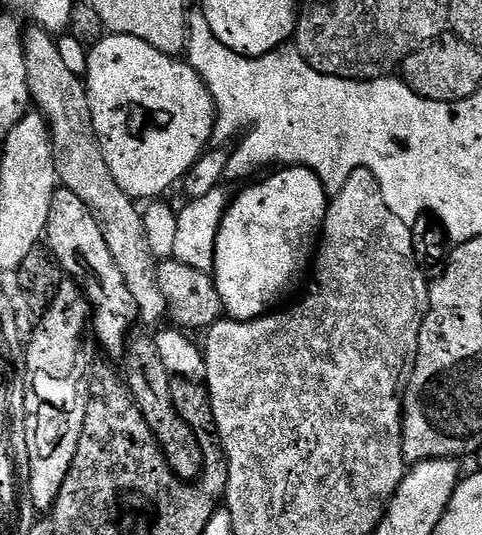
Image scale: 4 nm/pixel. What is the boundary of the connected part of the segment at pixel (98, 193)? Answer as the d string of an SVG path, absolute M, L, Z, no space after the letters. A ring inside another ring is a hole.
M41 26L31 29L31 32L29 29L25 33L22 42L28 70L28 90L33 107L42 113L50 128L58 183L72 190L72 194L79 196L84 206L92 210L92 218L96 218L100 234L104 234L104 242L108 242L108 251L120 269L120 274L124 274L124 282L128 282L132 298L136 298L141 323L158 324L162 319L165 321L168 313L164 294L160 294L159 261L154 258L148 246L143 213L139 205L128 194L124 194L120 186L116 186L116 178L112 178L112 170L108 170L108 162L104 162L104 154L92 126L92 110L88 106L83 77L72 74L72 70L64 66L57 39L53 35L50 37L51 33L47 29Z

